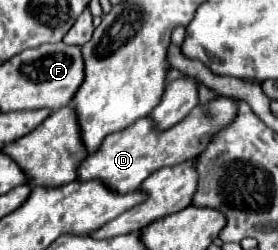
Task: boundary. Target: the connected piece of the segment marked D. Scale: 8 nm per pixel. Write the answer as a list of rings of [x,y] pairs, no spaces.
[[[216,97],[206,105],[194,107],[184,121],[180,121],[170,129],[154,129],[156,123],[150,117],[138,119],[122,133],[106,137],[100,149],[82,161],[78,169],[78,179],[80,181],[102,179],[102,183],[106,183],[110,189],[118,193],[134,191],[154,171],[198,157],[210,145],[214,135],[226,129],[236,119],[236,113],[238,113],[238,101],[234,101],[232,97]]]

